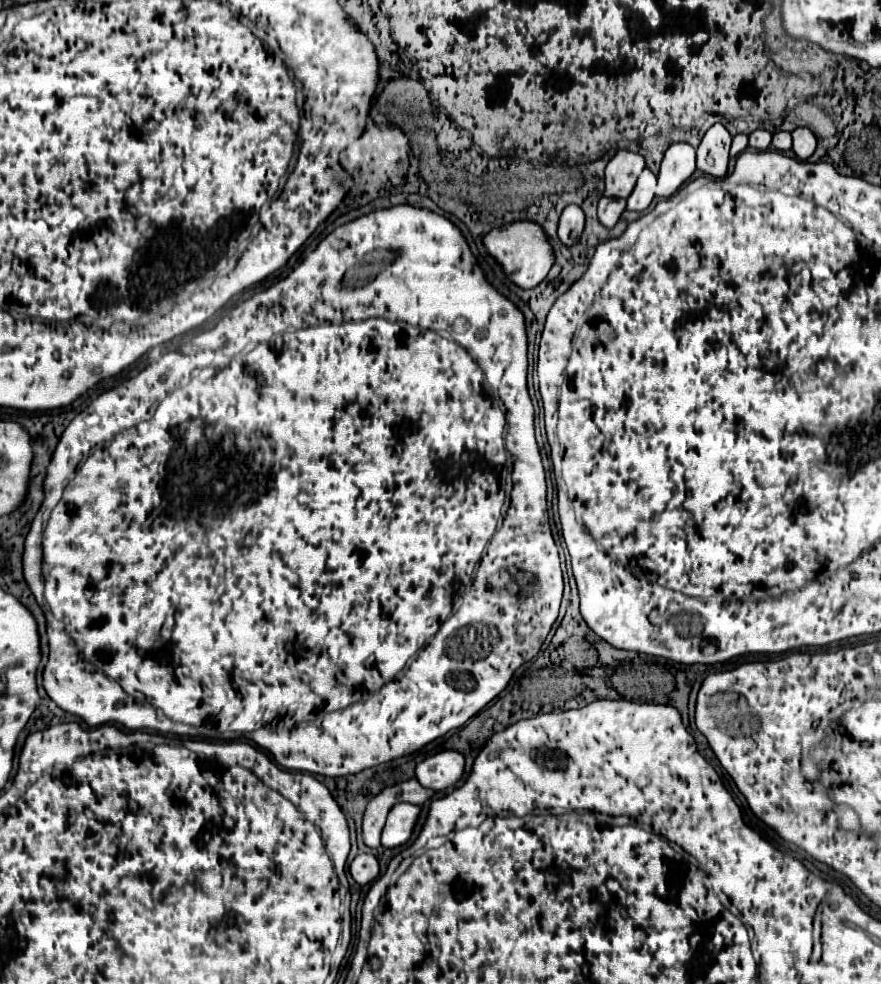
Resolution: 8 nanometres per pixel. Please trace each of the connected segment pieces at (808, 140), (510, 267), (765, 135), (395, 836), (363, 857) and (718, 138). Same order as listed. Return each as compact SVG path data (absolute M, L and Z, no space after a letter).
M797 127L793 133L793 151L799 159L809 159L815 151L815 145L817 145L817 139L815 135L811 133L811 129L807 127Z
M519 221L505 229L493 229L483 237L483 245L485 245L487 253L507 273L511 283L515 283L521 289L537 287L547 277L547 273L553 265L553 251L549 247L549 243L545 241L543 229L531 221Z
M757 129L757 131L753 131L753 133L749 135L749 147L759 149L759 151L769 149L769 147L771 147L771 133L765 131L765 129Z
M397 803L387 817L383 835L381 835L381 843L383 847L401 847L405 845L411 835L413 829L417 825L421 807L413 805L413 803Z
M359 853L349 867L351 877L359 883L359 885L367 885L373 883L379 877L379 861L373 855L367 853Z
M715 123L697 147L697 169L713 177L725 177L729 165L729 147L731 133L721 123Z

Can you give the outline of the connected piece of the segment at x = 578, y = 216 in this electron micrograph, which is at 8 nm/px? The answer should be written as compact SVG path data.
M569 205L565 207L559 219L559 239L565 245L573 245L585 227L585 214L581 211L581 207L577 205Z

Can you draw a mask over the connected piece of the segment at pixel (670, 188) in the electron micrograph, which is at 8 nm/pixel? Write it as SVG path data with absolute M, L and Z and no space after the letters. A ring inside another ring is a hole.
M673 143L663 157L657 175L657 195L671 197L695 173L695 149L689 143Z

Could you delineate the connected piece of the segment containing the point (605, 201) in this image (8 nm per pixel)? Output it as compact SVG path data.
M603 197L599 201L599 221L611 229L615 227L615 223L619 221L621 213L625 211L625 199L609 199L609 197Z

